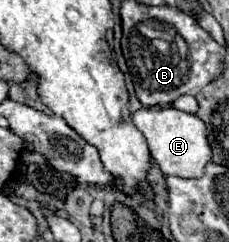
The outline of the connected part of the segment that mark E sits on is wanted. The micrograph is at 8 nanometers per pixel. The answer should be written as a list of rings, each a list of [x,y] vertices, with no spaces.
[[[162,107],[158,111],[140,109],[132,115],[132,121],[146,137],[148,149],[164,175],[176,175],[182,179],[204,175],[206,163],[212,159],[212,149],[206,139],[206,127],[202,119],[172,107]]]

